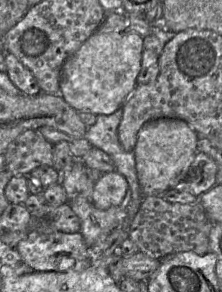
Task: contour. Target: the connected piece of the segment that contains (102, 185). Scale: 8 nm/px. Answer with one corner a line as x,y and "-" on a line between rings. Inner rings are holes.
117,171
106,172
94,183
91,202
101,210
118,207
129,189
127,180

